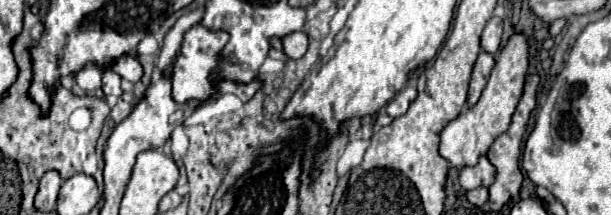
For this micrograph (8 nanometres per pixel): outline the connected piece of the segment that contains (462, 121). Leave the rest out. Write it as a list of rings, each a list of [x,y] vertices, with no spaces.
[[[514,32],[508,44],[500,50],[496,66],[488,78],[488,84],[480,96],[480,100],[466,108],[456,120],[452,120],[440,134],[440,154],[450,162],[454,168],[462,166],[474,166],[480,156],[488,152],[492,142],[508,130],[512,114],[522,98],[526,72],[528,72],[528,56],[530,56],[530,44],[524,32]]]

